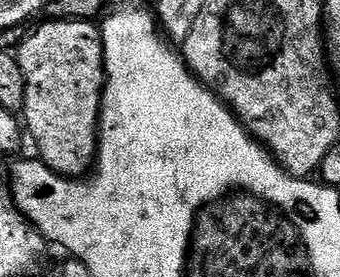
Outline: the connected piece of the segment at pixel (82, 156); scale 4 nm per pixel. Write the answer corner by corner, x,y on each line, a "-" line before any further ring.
46,20
41,24
43,26
27,33
26,39
16,50
18,67
22,69
26,89
20,114
24,119
28,138
34,141
34,146
38,149
37,157
45,162
46,167
58,174
82,176
91,169
98,152
98,115
102,113
102,87
106,83
102,32
93,21

